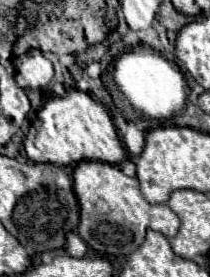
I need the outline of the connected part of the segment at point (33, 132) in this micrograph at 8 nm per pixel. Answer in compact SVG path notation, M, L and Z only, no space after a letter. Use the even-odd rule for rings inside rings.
M77 88L67 90L65 96L55 96L47 100L47 104L37 112L37 119L31 123L23 144L29 160L61 166L81 160L119 164L127 156L107 110L87 92L81 92Z

